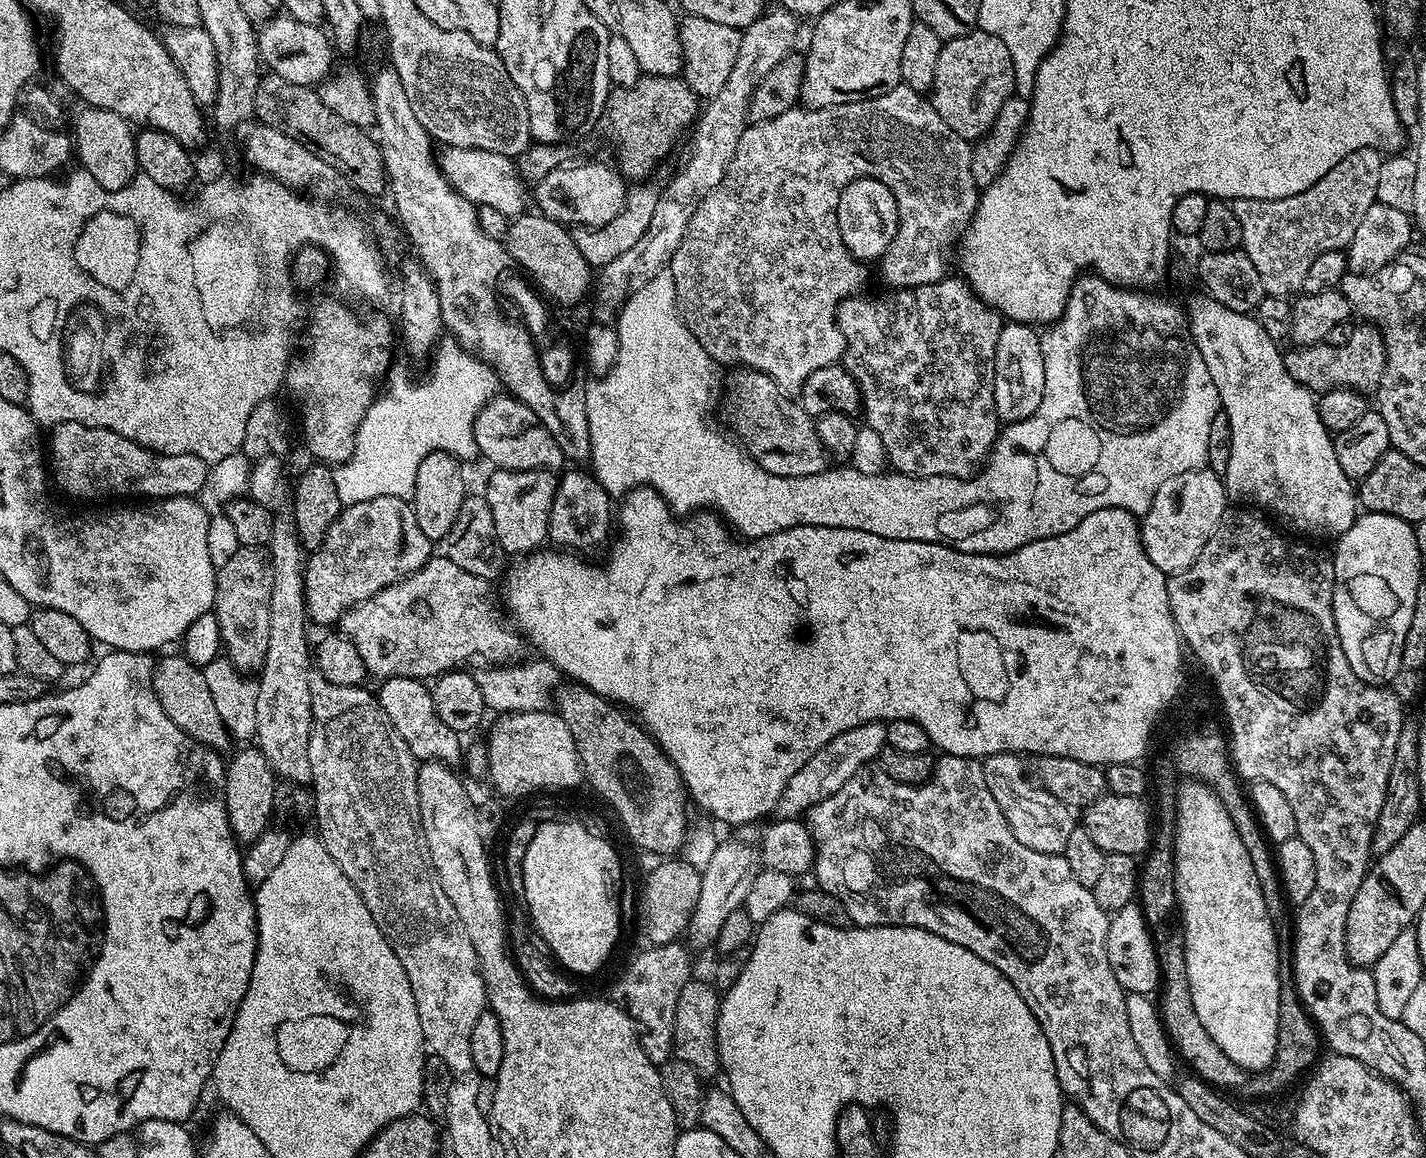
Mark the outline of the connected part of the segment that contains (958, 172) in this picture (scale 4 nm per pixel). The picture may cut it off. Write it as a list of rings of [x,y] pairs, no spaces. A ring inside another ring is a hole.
[[[902,82],[894,90],[890,90],[890,94],[882,94],[878,98],[829,108],[810,108],[807,109],[806,114],[796,108],[791,108],[786,110],[786,114],[778,114],[778,118],[749,123],[738,141],[737,152],[725,171],[721,184],[701,201],[697,212],[690,220],[685,237],[682,238],[682,246],[679,252],[674,254],[670,265],[676,287],[676,305],[680,308],[680,317],[684,319],[684,325],[690,330],[690,334],[694,334],[694,338],[698,338],[702,350],[706,350],[706,354],[721,365],[740,364],[736,366],[744,370],[766,374],[785,394],[799,393],[800,387],[806,382],[806,378],[810,378],[810,374],[814,374],[814,370],[822,370],[822,366],[841,363],[844,355],[844,335],[840,327],[836,325],[836,309],[840,307],[843,300],[859,293],[856,291],[864,284],[865,265],[855,260],[846,250],[842,242],[842,234],[838,230],[836,207],[842,190],[850,182],[863,176],[869,176],[890,186],[898,202],[900,221],[886,254],[878,261],[878,267],[880,267],[881,274],[884,275],[885,282],[889,284],[887,286],[889,289],[927,288],[929,284],[941,283],[949,275],[944,248],[950,247],[951,244],[953,247],[954,238],[963,233],[968,223],[972,221],[972,215],[976,213],[975,203],[964,204],[964,199],[974,192],[970,170],[971,157],[972,150],[969,141],[954,134],[954,130],[950,130],[950,126],[946,126],[946,122],[938,118],[938,114],[928,100],[921,93],[907,88]],[[844,128],[864,128],[864,132],[876,132],[876,136],[844,136]]]

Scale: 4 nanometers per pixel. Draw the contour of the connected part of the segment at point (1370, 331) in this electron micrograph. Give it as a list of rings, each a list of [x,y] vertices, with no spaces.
[[[1367,322],[1359,326],[1353,327],[1350,339],[1342,346],[1330,346],[1325,342],[1289,347],[1290,350],[1284,352],[1284,365],[1290,370],[1290,378],[1309,388],[1313,394],[1323,394],[1335,388],[1353,388],[1368,394],[1379,388],[1386,366],[1384,333]]]

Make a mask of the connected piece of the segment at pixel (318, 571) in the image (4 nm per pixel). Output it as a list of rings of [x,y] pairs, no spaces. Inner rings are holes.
[[[383,496],[382,498],[370,498],[366,502],[354,502],[353,504],[341,507],[340,517],[330,526],[330,530],[326,530],[326,538],[322,542],[322,546],[318,546],[318,550],[307,557],[304,565],[304,601],[306,602],[309,621],[313,625],[335,625],[354,606],[358,606],[362,602],[366,602],[366,598],[378,594],[378,590],[382,590],[386,586],[390,586],[399,580],[404,580],[410,574],[417,572],[427,560],[432,559],[434,555],[434,549],[432,548],[434,548],[433,541],[428,540],[426,534],[422,534],[422,530],[418,527],[416,511],[412,509],[409,501],[403,500],[402,498],[394,498],[393,496]]]

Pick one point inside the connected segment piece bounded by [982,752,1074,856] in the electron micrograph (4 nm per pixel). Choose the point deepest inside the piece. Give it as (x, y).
(1042, 823)

